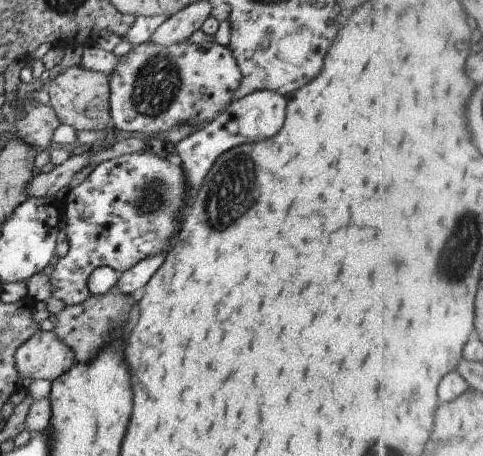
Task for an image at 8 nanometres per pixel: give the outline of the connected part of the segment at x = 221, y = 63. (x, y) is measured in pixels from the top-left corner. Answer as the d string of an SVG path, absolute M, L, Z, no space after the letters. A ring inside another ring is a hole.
M148 40L119 58L107 79L112 128L155 135L177 125L195 127L201 121L213 120L232 102L233 92L241 83L241 73L231 51L216 42L194 45L187 41L161 47Z

